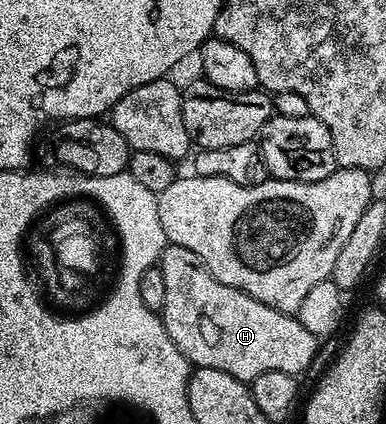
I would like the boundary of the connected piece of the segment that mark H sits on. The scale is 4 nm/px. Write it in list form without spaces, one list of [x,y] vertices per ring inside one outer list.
[[[167,243],[156,267],[164,274],[166,287],[160,313],[162,325],[194,368],[224,370],[232,378],[249,382],[269,372],[287,372],[297,377],[313,362],[319,337],[308,334],[291,313],[264,306],[264,302],[224,286],[192,250]]]

